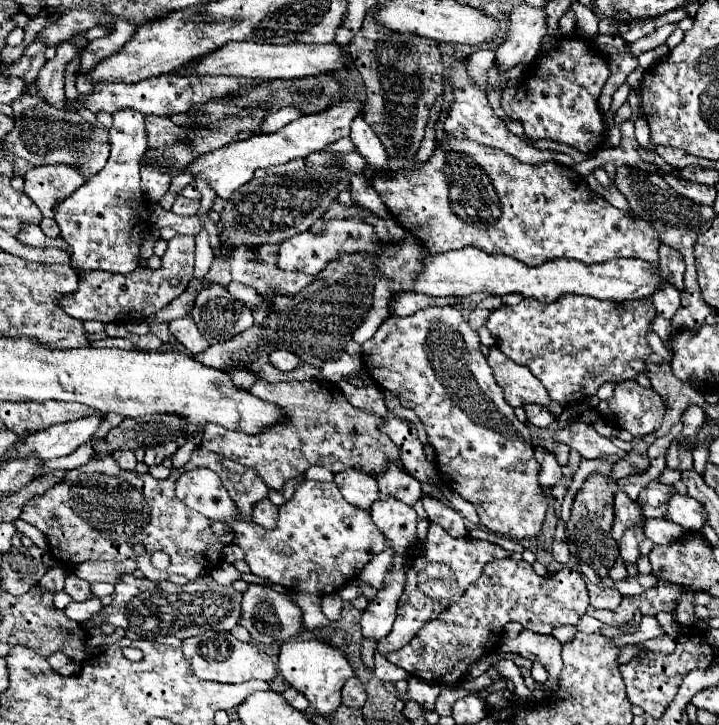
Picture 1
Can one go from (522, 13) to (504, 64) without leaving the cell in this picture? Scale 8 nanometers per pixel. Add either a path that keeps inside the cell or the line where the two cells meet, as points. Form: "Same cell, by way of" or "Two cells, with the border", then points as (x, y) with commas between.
Same cell, by way of (520, 50)

